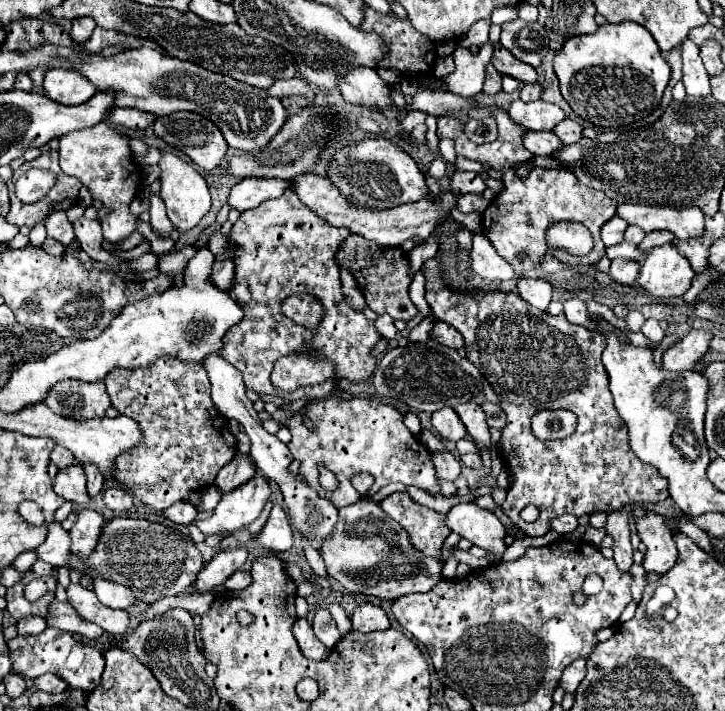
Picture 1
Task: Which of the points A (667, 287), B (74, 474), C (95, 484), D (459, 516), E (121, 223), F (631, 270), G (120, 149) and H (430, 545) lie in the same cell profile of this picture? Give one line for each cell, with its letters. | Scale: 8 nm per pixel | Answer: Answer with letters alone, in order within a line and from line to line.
A
B
C
D
E G
F
H

